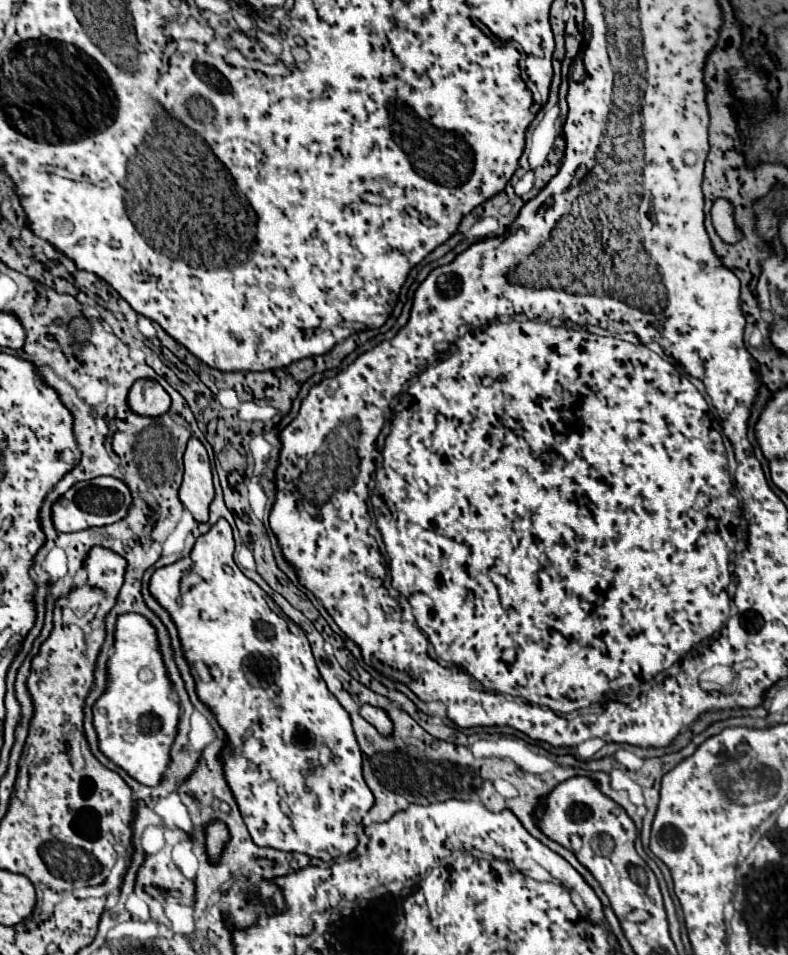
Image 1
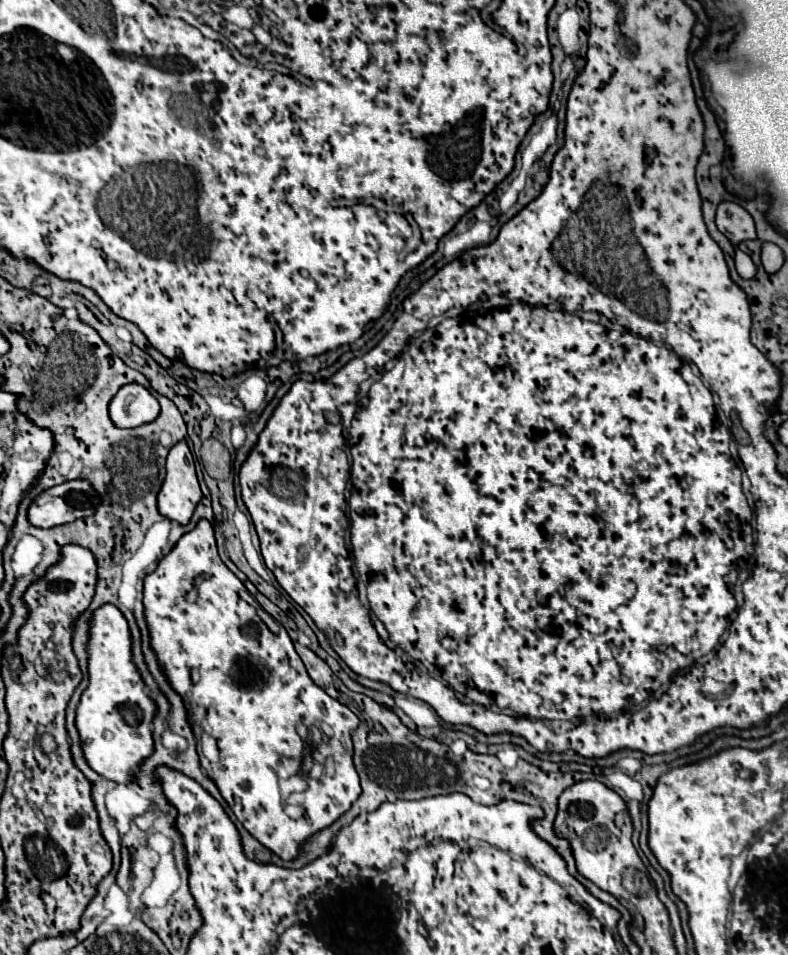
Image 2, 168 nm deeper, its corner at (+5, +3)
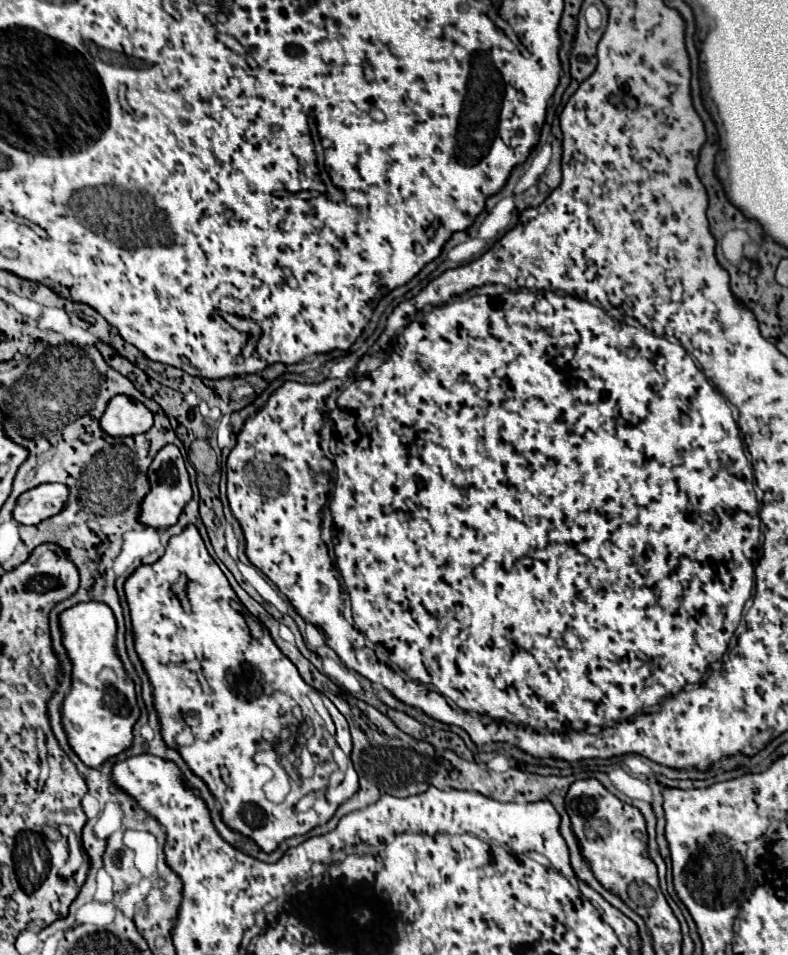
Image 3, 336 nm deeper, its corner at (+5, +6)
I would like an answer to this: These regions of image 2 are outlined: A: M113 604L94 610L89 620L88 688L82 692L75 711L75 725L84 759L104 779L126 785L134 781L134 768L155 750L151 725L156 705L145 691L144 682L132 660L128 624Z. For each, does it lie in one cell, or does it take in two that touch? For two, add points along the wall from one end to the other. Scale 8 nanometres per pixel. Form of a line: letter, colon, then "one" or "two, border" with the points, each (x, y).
A: one

